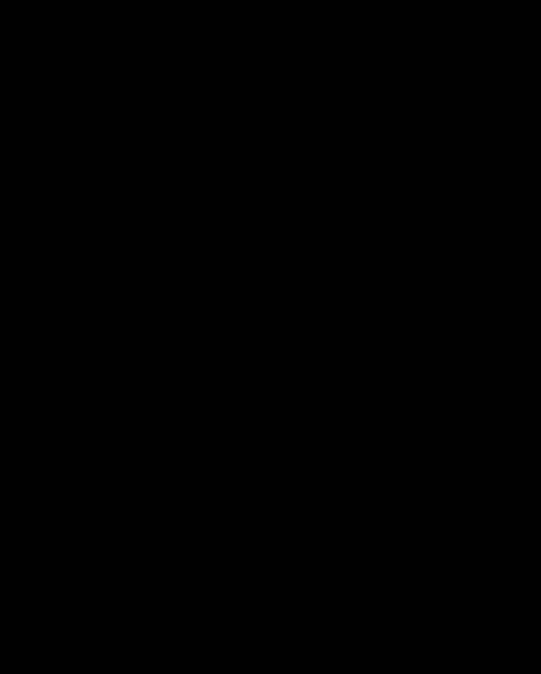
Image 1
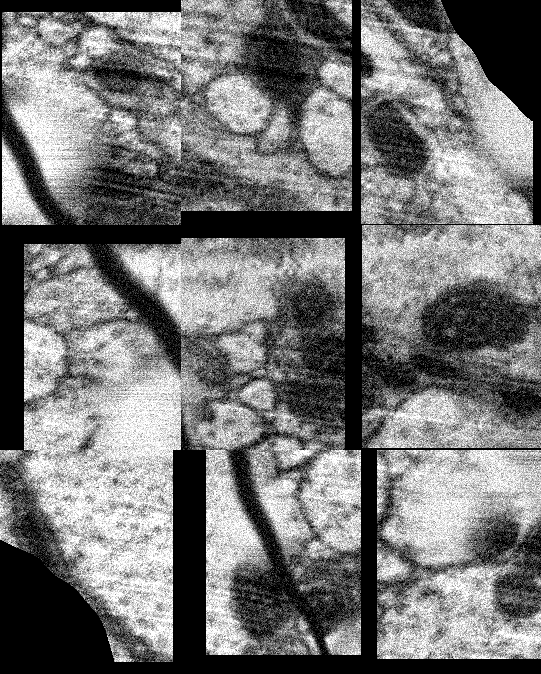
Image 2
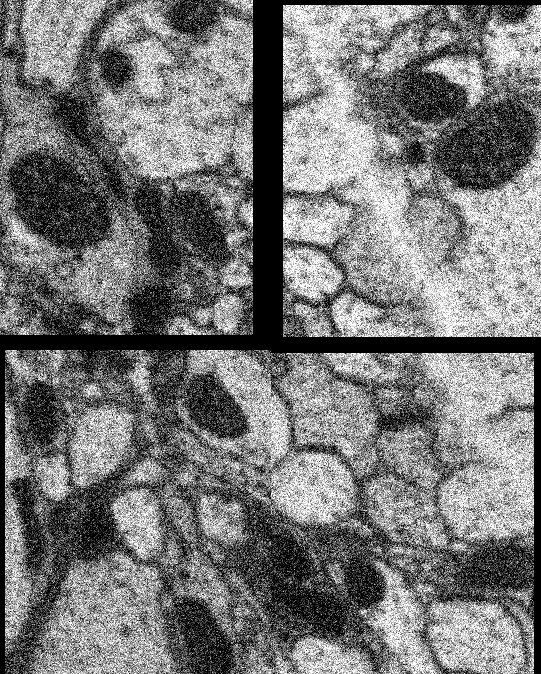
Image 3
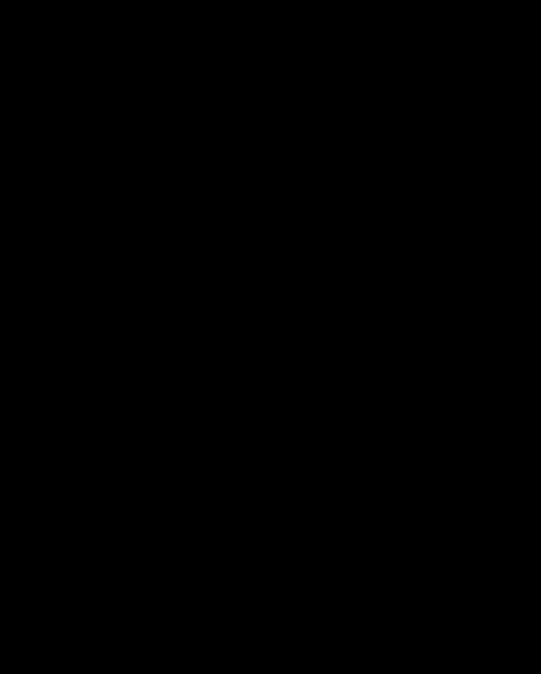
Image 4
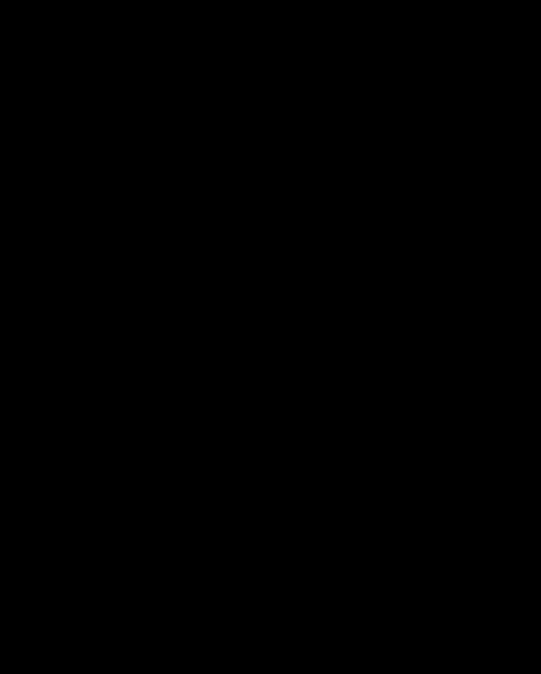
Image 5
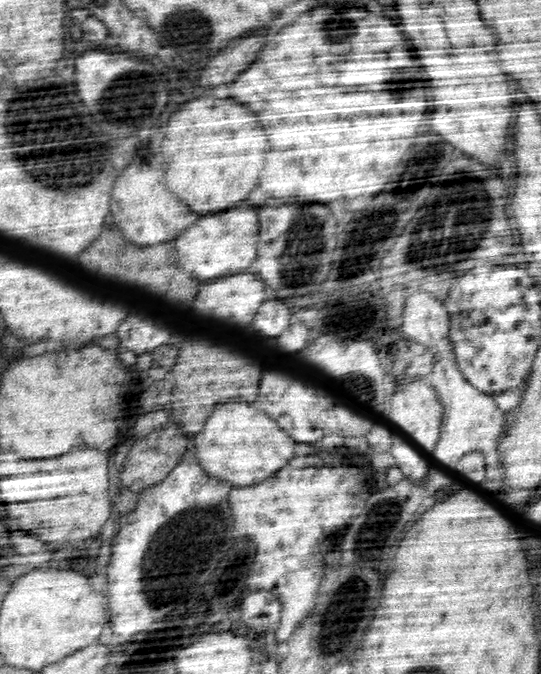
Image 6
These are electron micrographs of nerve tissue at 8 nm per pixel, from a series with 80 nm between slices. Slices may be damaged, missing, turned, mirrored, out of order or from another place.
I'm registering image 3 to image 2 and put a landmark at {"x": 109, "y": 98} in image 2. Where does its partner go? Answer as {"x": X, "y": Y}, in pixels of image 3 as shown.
{"x": 227, "y": 639}

